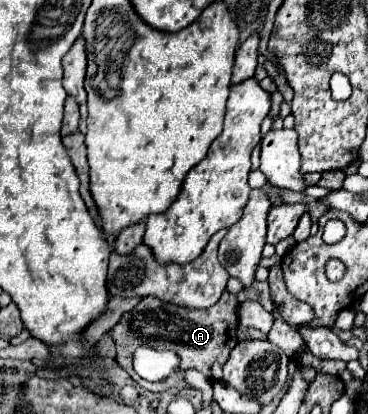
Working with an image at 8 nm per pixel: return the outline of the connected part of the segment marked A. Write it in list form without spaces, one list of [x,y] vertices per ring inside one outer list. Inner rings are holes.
[[[224,292],[220,296],[220,300],[206,310],[198,310],[198,308],[188,310],[182,306],[162,302],[158,298],[144,298],[136,308],[132,308],[130,312],[126,312],[122,316],[122,320],[112,328],[110,334],[112,334],[116,348],[118,348],[116,362],[142,388],[160,394],[168,388],[192,388],[184,380],[184,370],[190,370],[190,368],[200,370],[210,382],[220,382],[222,380],[222,366],[224,366],[230,350],[238,344],[236,330],[238,330],[238,300],[236,300],[236,294]],[[138,346],[148,346],[154,350],[174,350],[180,356],[178,372],[174,372],[168,380],[164,380],[160,384],[152,384],[152,382],[146,382],[146,380],[134,376],[132,352]]]

